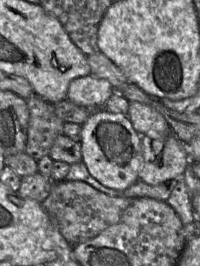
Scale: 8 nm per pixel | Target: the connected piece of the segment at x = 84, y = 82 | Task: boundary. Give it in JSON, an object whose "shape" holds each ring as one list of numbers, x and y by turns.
{"shape":[[84,76,72,80,68,87,67,100,93,110,104,108,113,93,117,92,108,80]]}

